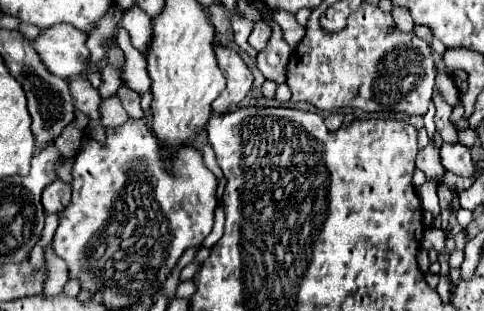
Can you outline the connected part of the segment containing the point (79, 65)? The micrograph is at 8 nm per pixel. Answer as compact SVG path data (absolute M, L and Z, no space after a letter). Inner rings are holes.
M66 23L44 29L38 39L34 39L34 49L44 67L60 79L80 75L90 61L86 35Z

